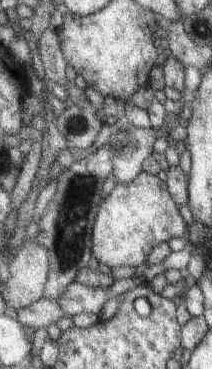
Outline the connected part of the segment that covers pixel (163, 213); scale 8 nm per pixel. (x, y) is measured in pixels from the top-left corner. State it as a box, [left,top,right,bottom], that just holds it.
[93,171,188,269]

